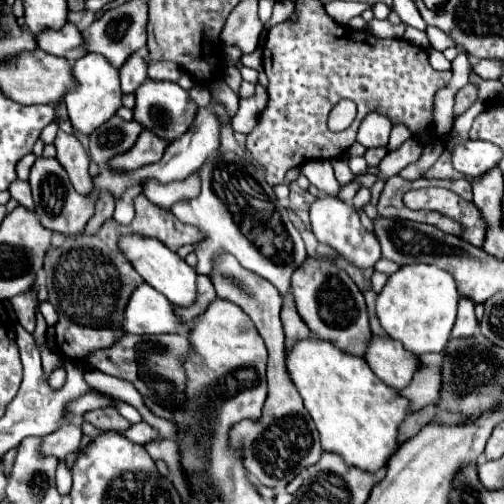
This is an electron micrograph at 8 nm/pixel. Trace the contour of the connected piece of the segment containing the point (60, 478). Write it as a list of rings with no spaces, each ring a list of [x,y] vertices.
[[[61,461],[61,465],[57,467],[57,491],[61,497],[71,493],[71,471],[65,467],[65,463]]]

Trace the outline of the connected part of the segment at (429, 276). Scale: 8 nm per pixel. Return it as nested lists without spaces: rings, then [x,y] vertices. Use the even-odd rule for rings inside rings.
[[[415,263],[403,265],[393,273],[381,293],[377,295],[377,317],[381,327],[391,339],[397,339],[405,345],[407,351],[415,355],[423,353],[441,353],[451,337],[451,327],[455,323],[459,293],[453,277],[437,269],[435,265]]]

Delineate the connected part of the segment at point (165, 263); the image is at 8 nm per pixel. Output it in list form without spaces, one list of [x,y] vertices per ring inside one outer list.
[[[125,235],[119,241],[119,249],[133,263],[137,273],[149,283],[153,289],[163,293],[177,307],[191,307],[197,301],[197,273],[173,251],[169,251],[161,241],[147,239],[141,235]]]

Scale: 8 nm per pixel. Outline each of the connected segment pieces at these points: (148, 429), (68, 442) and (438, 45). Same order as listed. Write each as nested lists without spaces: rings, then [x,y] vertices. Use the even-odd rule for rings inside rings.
[[[141,421],[141,423],[131,425],[127,431],[123,431],[123,437],[127,437],[127,439],[129,439],[129,441],[133,441],[133,443],[145,445],[145,443],[149,443],[149,441],[157,439],[157,437],[159,437],[159,433],[157,433],[157,429],[153,429],[149,423]]]
[[[65,423],[61,425],[61,429],[57,429],[57,433],[51,433],[49,437],[43,439],[43,453],[65,459],[69,453],[79,449],[81,439],[83,439],[81,427],[73,423]]]
[[[429,25],[429,27],[425,29],[425,33],[427,33],[427,37],[429,37],[429,43],[431,43],[431,47],[433,47],[433,49],[437,49],[437,51],[445,51],[447,47],[455,45],[455,43],[451,41],[451,37],[449,37],[445,31],[441,31],[439,27],[433,27],[433,25]]]

